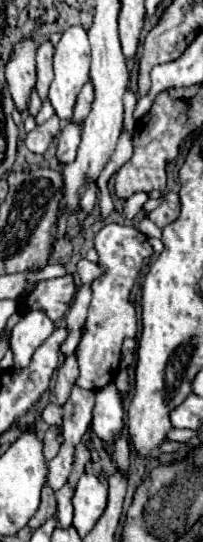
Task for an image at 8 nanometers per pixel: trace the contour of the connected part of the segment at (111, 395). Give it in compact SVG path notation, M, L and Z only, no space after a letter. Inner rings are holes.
M108 384L96 392L96 406L94 406L92 414L94 414L94 418L92 418L94 434L106 444L114 442L124 426L122 398L114 384Z

